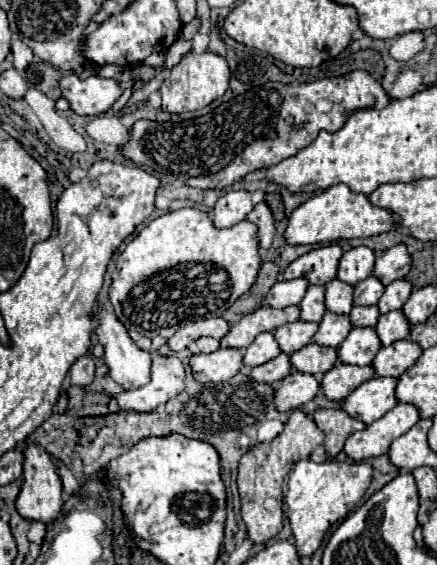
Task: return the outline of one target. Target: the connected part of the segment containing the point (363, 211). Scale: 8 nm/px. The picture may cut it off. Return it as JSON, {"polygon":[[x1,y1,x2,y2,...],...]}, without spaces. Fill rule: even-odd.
{"polygon":[[336,184,314,198,300,204,288,218,284,240,290,246,298,244,330,244,336,240,368,238,382,232,390,232,398,226,398,218,384,208,372,206,366,194,354,194,346,184]]}

